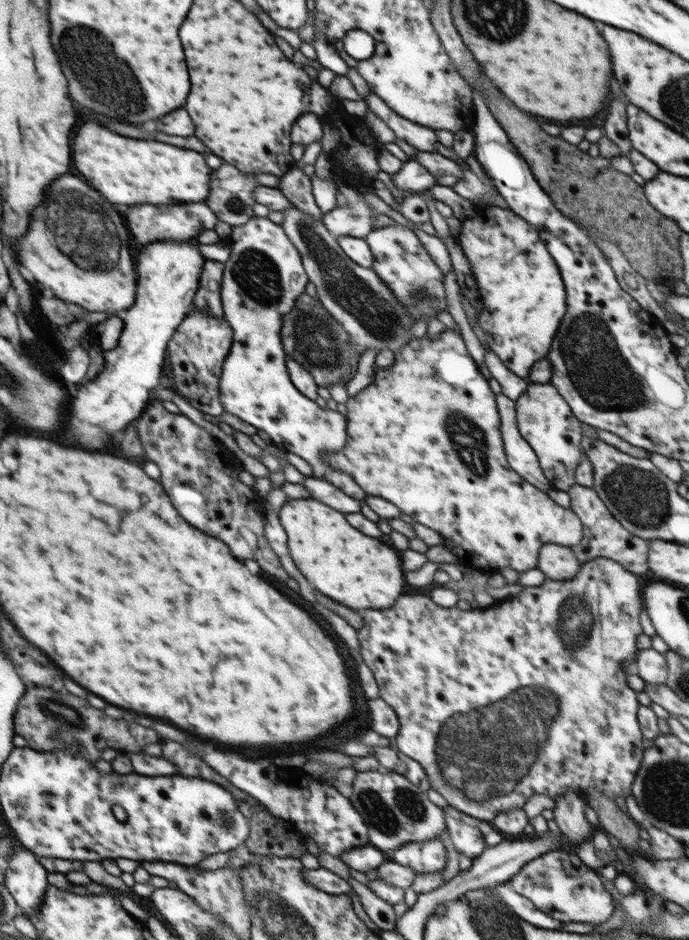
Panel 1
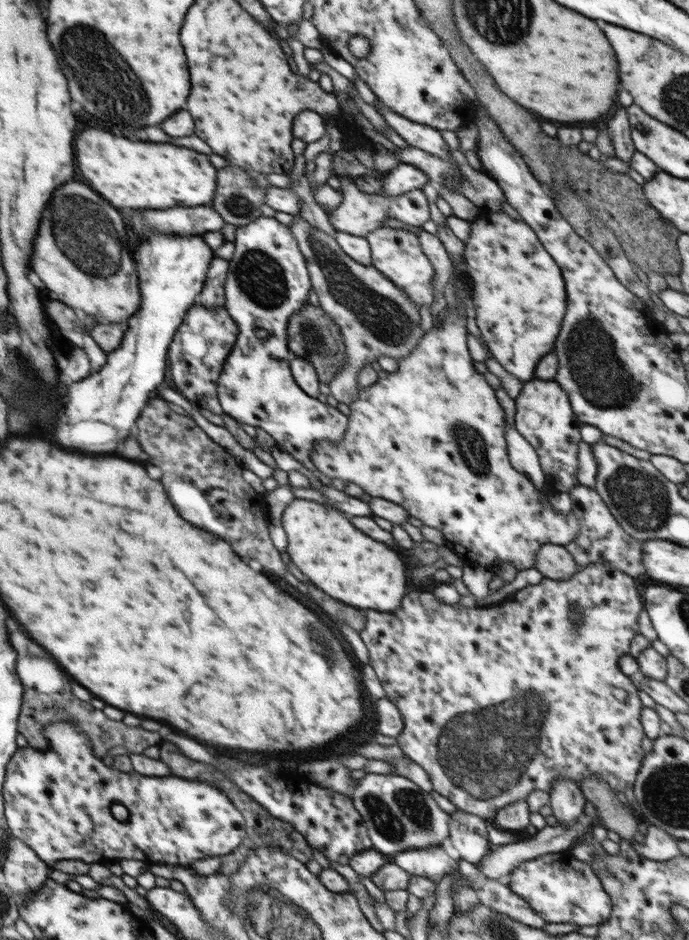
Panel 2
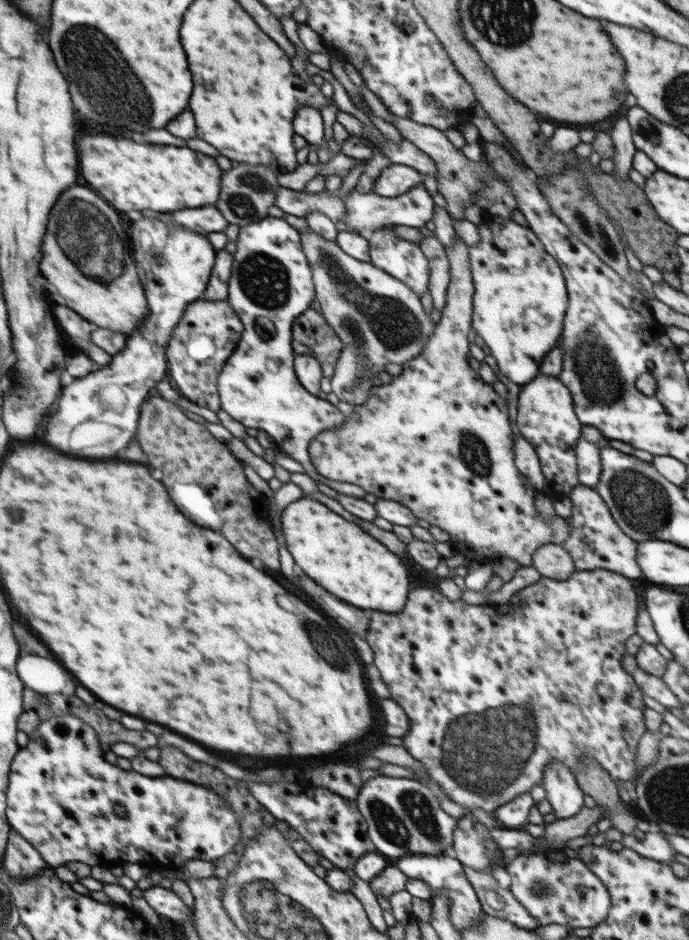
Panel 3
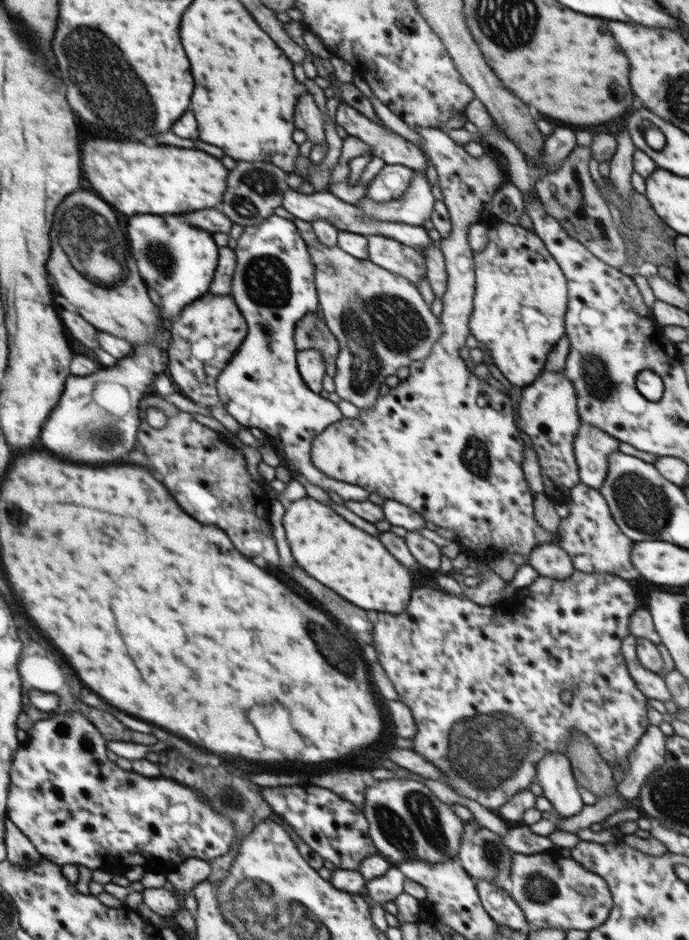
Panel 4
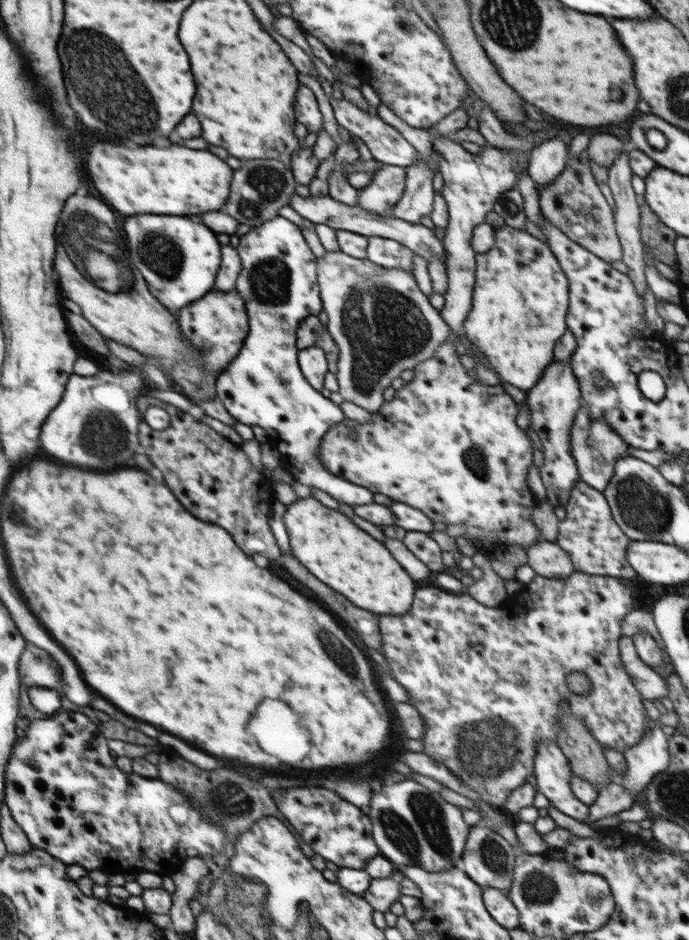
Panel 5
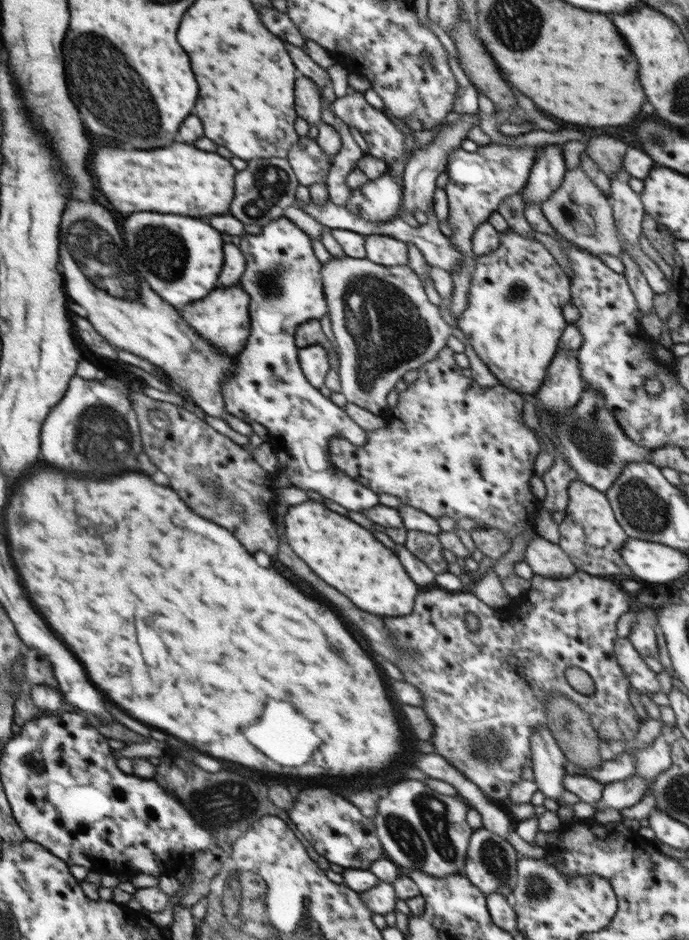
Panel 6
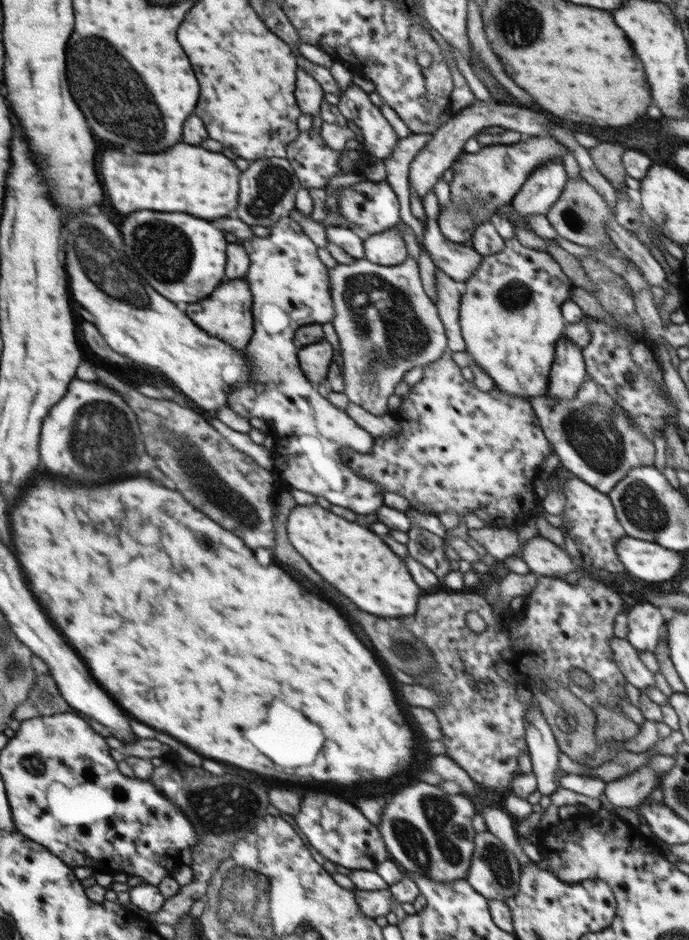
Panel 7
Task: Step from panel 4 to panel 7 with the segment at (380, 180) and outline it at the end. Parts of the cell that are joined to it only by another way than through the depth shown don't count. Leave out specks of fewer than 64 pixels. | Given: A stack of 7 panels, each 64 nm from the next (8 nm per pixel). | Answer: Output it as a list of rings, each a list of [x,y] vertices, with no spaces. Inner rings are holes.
[[[387,179],[382,181],[360,181],[354,186],[340,189],[339,210],[344,218],[354,223],[354,229],[363,236],[370,236],[390,230],[400,221],[399,201],[397,194]]]

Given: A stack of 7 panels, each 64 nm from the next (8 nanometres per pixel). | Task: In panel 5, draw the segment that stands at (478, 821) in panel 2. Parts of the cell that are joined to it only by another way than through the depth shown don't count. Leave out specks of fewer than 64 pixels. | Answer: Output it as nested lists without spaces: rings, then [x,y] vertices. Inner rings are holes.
[[[483,824],[469,828],[466,846],[462,853],[463,871],[476,884],[484,887],[496,887],[507,895],[514,881],[514,864],[517,851],[502,836]]]

